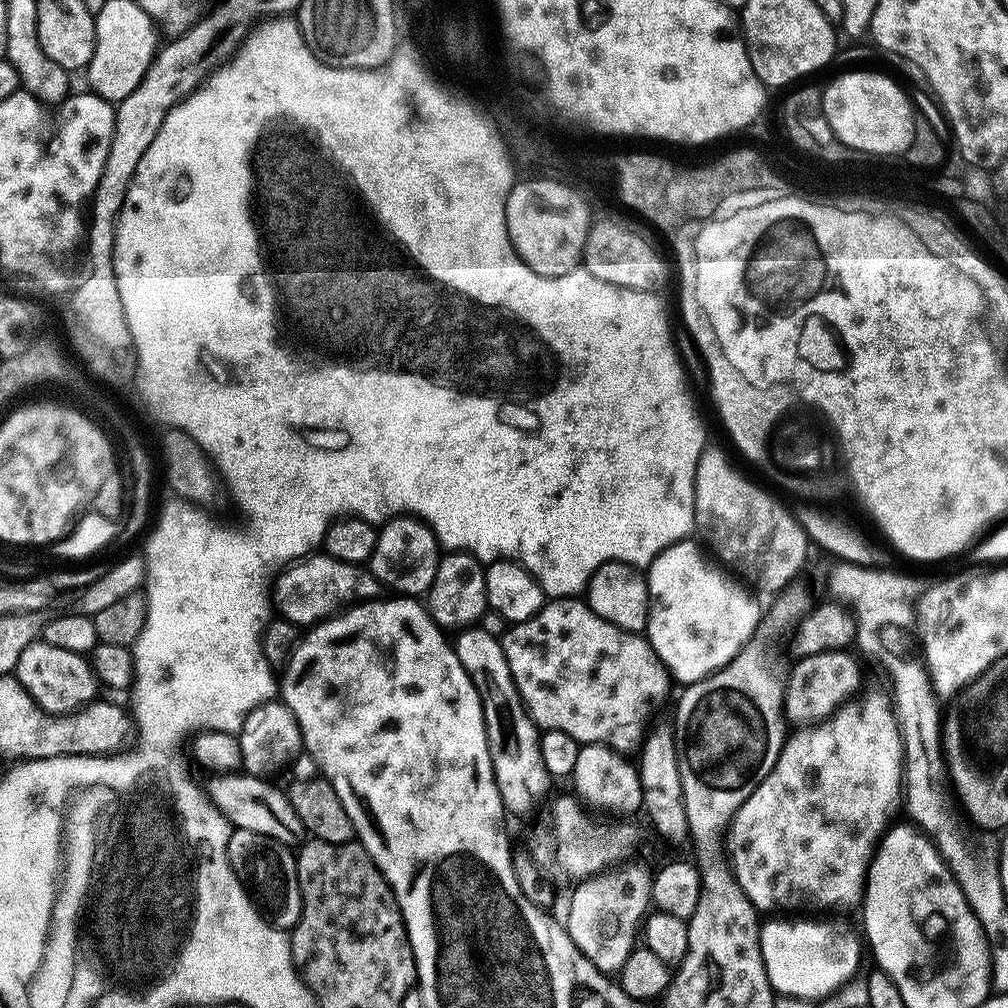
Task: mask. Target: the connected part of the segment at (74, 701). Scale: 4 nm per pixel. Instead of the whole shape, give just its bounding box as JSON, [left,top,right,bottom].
[14,642,98,716]

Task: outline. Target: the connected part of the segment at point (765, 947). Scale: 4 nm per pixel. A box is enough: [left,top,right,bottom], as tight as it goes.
[759,920,852,1002]

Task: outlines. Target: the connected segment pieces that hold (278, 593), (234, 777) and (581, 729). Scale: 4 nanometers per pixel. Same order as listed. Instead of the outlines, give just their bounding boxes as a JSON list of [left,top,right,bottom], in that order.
[[270,554,382,626],[206,774,304,846],[499,598,670,749]]

